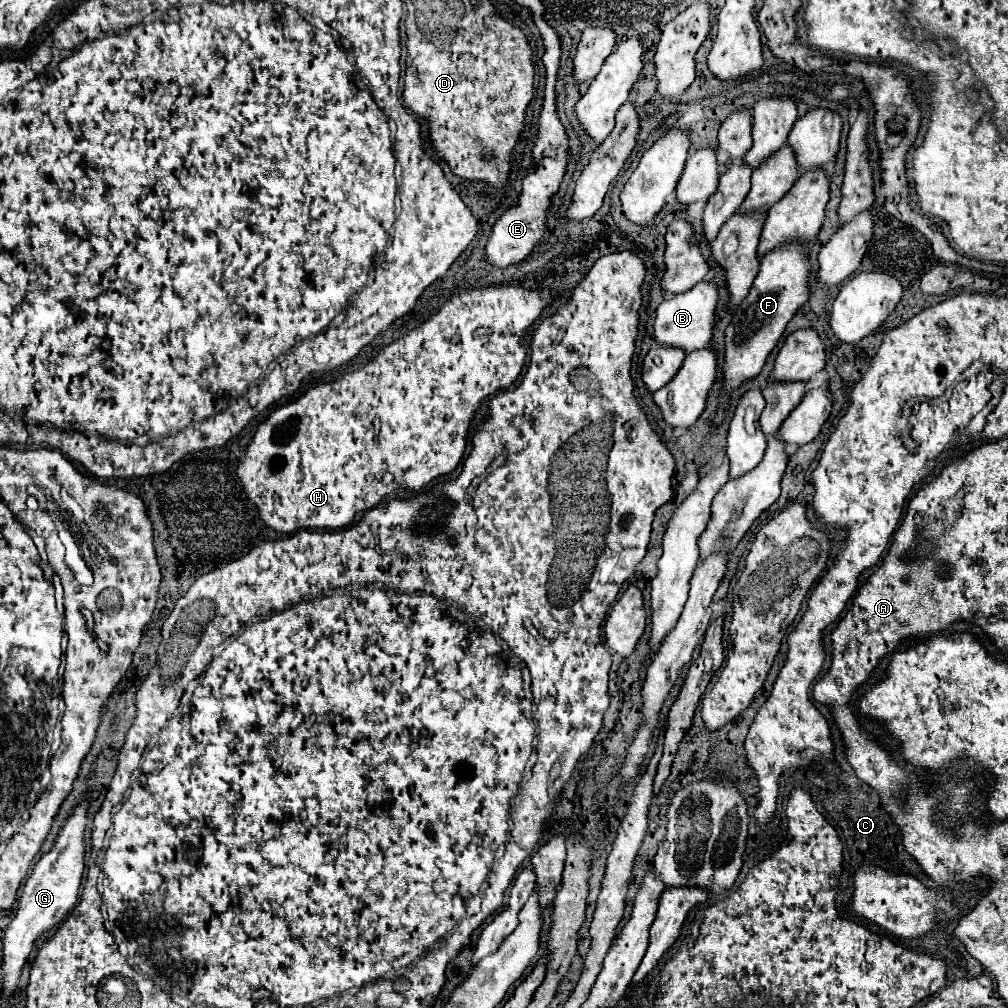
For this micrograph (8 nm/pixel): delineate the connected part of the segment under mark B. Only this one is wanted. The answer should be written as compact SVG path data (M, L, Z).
M699 282L695 288L663 300L655 312L657 316L653 322L653 340L659 346L681 348L685 352L707 348L713 336L715 306L717 306L717 288L713 282Z

